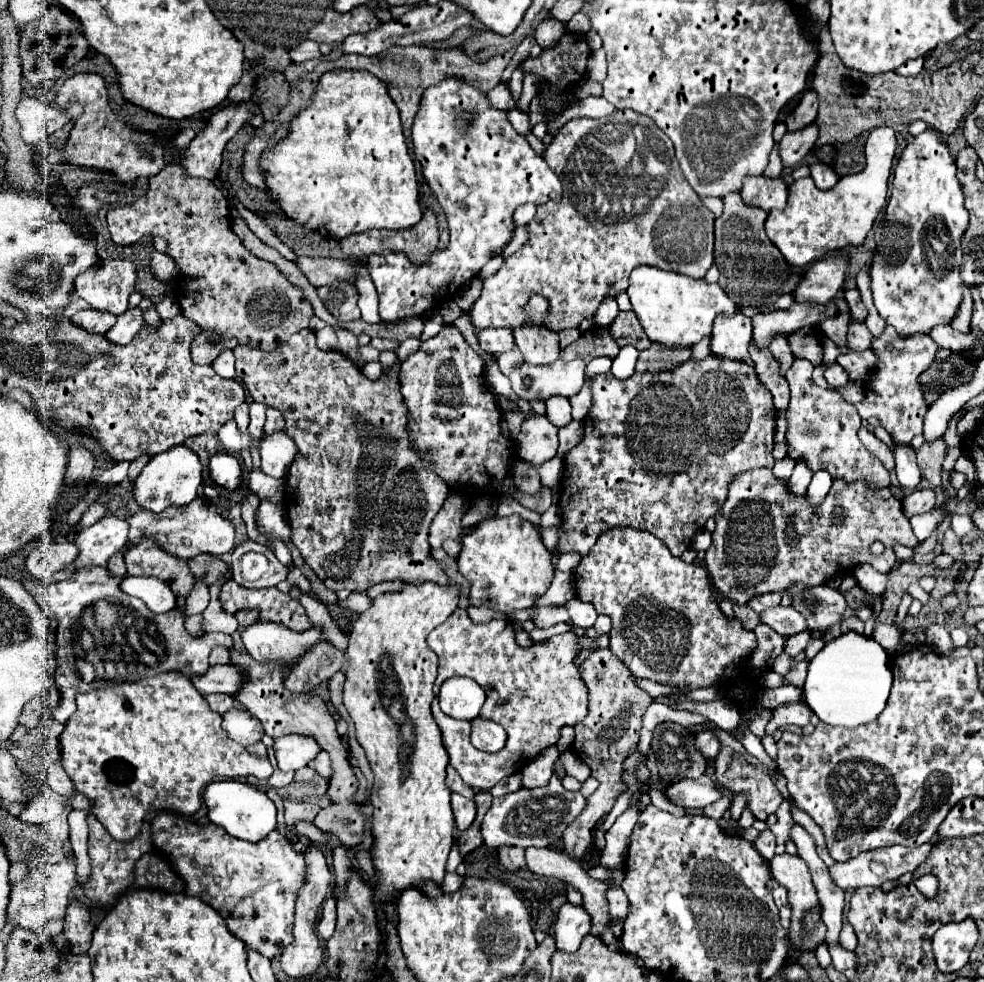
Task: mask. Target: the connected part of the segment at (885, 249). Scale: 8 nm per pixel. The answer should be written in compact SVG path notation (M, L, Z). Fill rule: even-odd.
M928 126L922 134L914 136L912 144L902 150L898 166L894 170L894 188L888 198L884 224L876 224L876 248L872 258L872 282L870 290L874 296L874 306L886 324L894 326L900 336L910 336L914 332L928 332L936 324L950 322L962 300L960 290L960 264L962 246L960 236L968 226L968 210L964 206L964 190L956 178L956 162L950 154L946 142L940 140L938 130Z

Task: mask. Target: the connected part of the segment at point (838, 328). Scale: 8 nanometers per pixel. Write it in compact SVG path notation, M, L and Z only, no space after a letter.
M842 294L836 296L834 300L838 300L838 316L834 316L830 320L822 320L820 330L840 348L842 354L850 354L852 348L848 346L848 340L846 340L846 330L850 324L850 308L848 308L846 300L842 298Z

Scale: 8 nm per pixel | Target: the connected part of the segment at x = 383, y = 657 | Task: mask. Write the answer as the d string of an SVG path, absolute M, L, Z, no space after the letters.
M424 582L420 586L406 584L400 594L382 594L374 598L370 610L362 612L350 632L348 658L350 668L346 672L344 684L344 706L356 724L356 738L366 750L368 762L374 770L374 786L370 802L374 806L372 814L372 834L374 834L374 868L378 872L376 902L396 900L396 896L416 886L418 880L442 882L446 858L450 846L454 844L454 812L450 806L450 790L444 784L448 756L442 744L440 728L430 716L432 684L438 672L438 656L426 644L426 636L434 626L442 624L450 612L458 606L456 584L440 586L434 582Z

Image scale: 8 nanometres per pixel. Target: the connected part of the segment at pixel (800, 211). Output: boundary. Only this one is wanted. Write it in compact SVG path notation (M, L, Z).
M884 126L874 128L866 140L868 166L862 172L840 178L840 182L830 190L816 188L810 178L800 178L790 184L790 200L784 210L774 210L768 214L766 234L792 266L808 266L832 250L842 250L864 242L876 216L886 204L894 148L894 130Z

